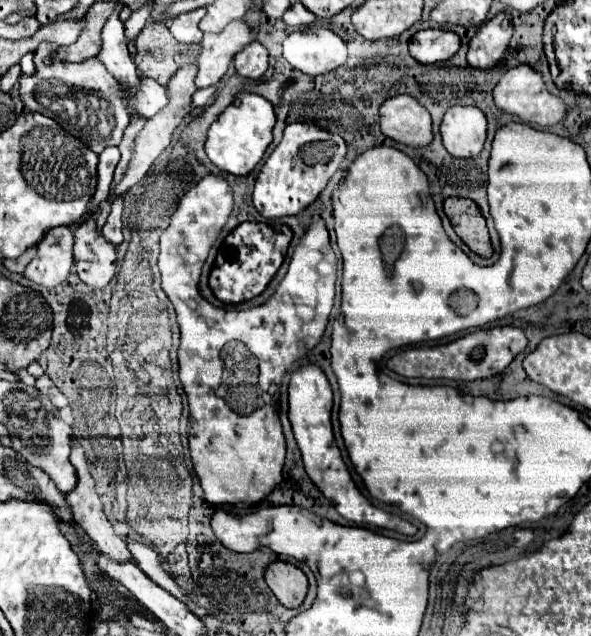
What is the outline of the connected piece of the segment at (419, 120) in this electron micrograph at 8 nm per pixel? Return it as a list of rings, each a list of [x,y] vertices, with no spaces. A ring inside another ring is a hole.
[[[397,95],[381,105],[381,131],[407,147],[427,147],[433,141],[429,111],[409,95]]]

